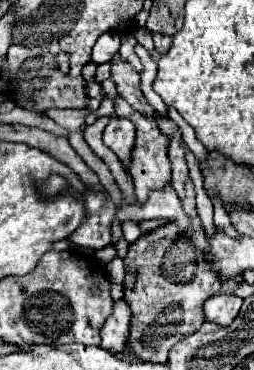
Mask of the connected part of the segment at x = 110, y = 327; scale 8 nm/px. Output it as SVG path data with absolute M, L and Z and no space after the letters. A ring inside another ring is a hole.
M117 301L113 315L107 319L107 323L101 329L101 347L111 353L125 353L127 339L131 329L131 309L125 305L125 301Z

